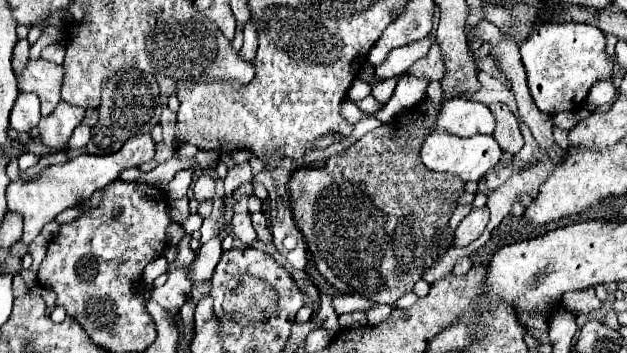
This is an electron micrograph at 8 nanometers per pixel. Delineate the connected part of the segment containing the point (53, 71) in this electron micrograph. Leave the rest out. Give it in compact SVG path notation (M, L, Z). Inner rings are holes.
M30 60L28 68L18 76L20 92L34 92L40 96L42 116L48 116L60 102L60 88L64 82L64 68L48 60Z

